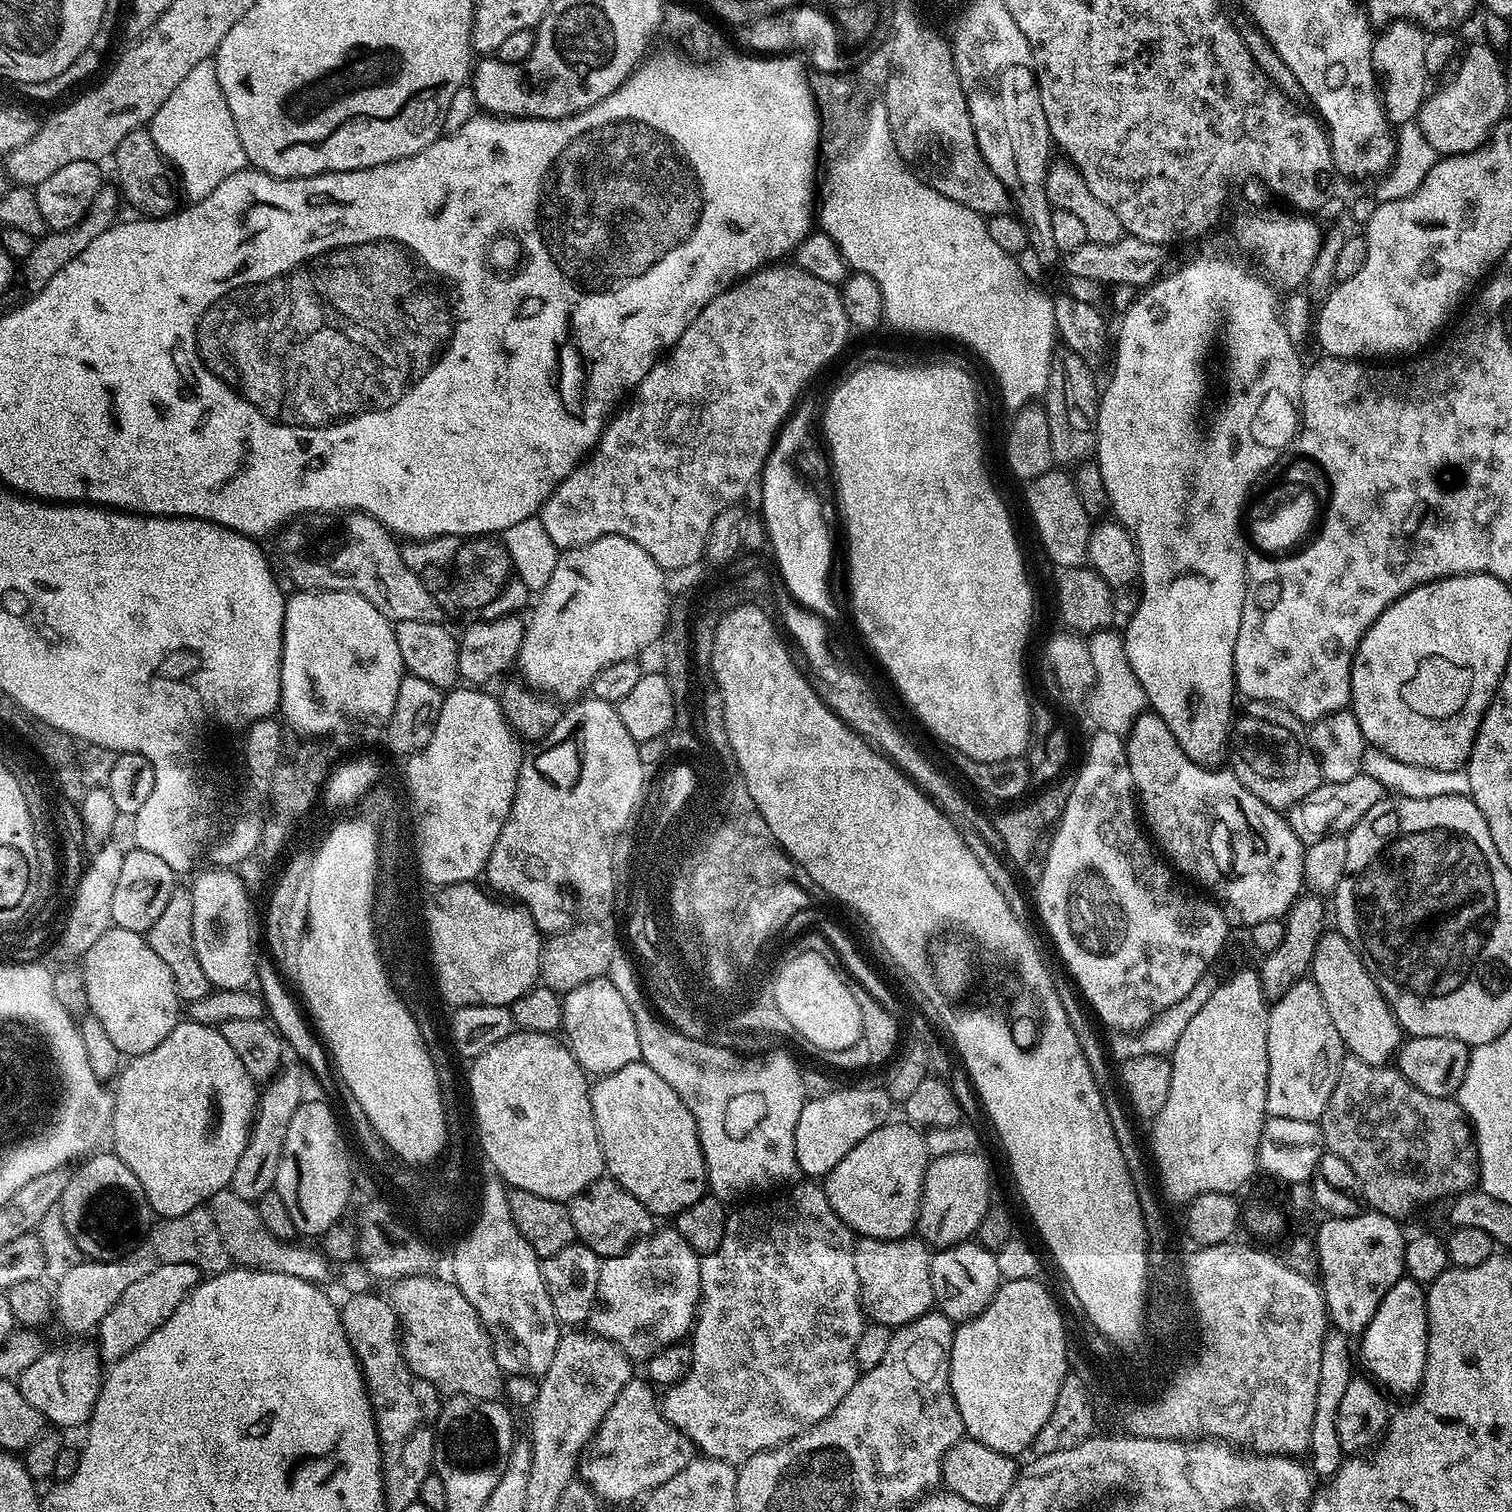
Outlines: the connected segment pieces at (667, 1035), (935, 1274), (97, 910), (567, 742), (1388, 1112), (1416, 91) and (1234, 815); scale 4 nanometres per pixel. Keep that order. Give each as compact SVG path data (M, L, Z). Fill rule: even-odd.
M624 954L617 955L616 961L610 966L607 979L612 980L614 986L618 986L622 998L626 998L626 1006L630 1006L630 1014L634 1014L634 1022L638 1026L640 1060L646 1066L650 1066L650 1070L654 1070L658 1078L670 1082L678 1098L687 1103L690 1114L694 1114L711 1195L731 1202L735 1196L744 1196L747 1192L758 1191L759 1188L768 1188L774 1184L788 1186L799 1181L802 1173L798 1166L798 1158L794 1154L794 1130L798 1126L798 1114L802 1114L804 1109L805 1096L802 1068L796 1065L797 1061L786 1056L775 1059L768 1054L763 1058L748 1058L752 1060L744 1060L740 1064L739 1058L732 1052L723 1052L723 1047L704 1046L698 1049L696 1042L677 1032L653 1011L642 991L641 981L636 981L636 976L632 973L632 964ZM699 1056L708 1061L699 1064L696 1061Z
M978 1242L951 1244L949 1248L939 1249L932 1257L930 1286L934 1290L934 1308L947 1320L963 1322L982 1314L995 1298L1001 1283L996 1252Z
M112 842L101 843L101 848L93 856L91 854L83 869L80 884L72 896L71 907L63 917L64 933L60 936L60 944L68 956L83 958L90 946L94 946L94 942L98 942L98 938L102 938L102 934L106 934L106 930L113 927L110 906L114 903L114 888L118 886L118 874L122 874L125 849L110 843Z
M584 698L569 708L572 709L557 724L555 721L551 725L546 737L548 745L533 756L525 755L508 821L502 826L502 834L498 834L498 842L494 842L486 869L487 887L527 908L544 934L559 934L578 924L609 919L616 900L612 843L621 839L630 814L646 796L646 765L639 760L639 744L622 726L615 707L604 700Z
M1345 1059L1330 1094L1330 1102L1326 1102L1326 1110L1318 1123L1324 1135L1325 1149L1342 1158L1342 1162L1354 1170L1362 1186L1365 1205L1373 1212L1403 1218L1431 1200L1443 1201L1457 1196L1477 1183L1476 1137L1460 1105L1447 1096L1422 1094L1422 1090L1411 1084L1395 1066Z
M1399 18L1393 19L1381 32L1384 33L1381 36L1379 33L1372 41L1372 65L1378 77L1378 91L1384 102L1384 112L1393 125L1411 124L1419 117L1420 107L1429 91L1430 74L1426 70L1424 49L1426 32L1415 20Z
M1146 710L1136 719L1127 734L1126 747L1130 778L1134 778L1136 787L1138 811L1151 839L1171 861L1175 871L1180 874L1185 872L1189 881L1197 880L1201 889L1209 888L1204 890L1219 901L1225 913L1235 923L1237 920L1244 926L1251 926L1266 922L1267 919L1279 920L1287 916L1289 908L1296 897L1301 895L1306 884L1306 848L1300 843L1298 834L1294 834L1287 819L1277 809L1266 806L1262 798L1248 792L1235 772L1220 766L1204 768L1201 764L1194 763L1186 750L1182 750L1178 738L1170 734L1170 726L1166 726L1166 722L1162 722L1162 718L1154 711Z

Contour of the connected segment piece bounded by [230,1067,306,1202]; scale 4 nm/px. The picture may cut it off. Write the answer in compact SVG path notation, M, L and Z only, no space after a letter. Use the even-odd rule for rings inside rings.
M285 1067L279 1075L263 1085L262 1091L258 1096L256 1119L252 1123L252 1134L246 1144L246 1150L242 1150L242 1158L238 1158L238 1166L234 1166L230 1190L234 1194L238 1194L238 1198L242 1198L243 1200L255 1202L258 1198L262 1198L262 1194L266 1194L275 1189L278 1166L280 1165L282 1150L286 1142L286 1130L290 1130L290 1122L294 1118L298 1106L304 1103L306 1099L303 1078L294 1069L287 1068Z

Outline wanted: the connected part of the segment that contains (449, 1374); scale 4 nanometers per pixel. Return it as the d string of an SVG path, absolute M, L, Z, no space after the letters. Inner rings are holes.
M405 1276L391 1285L390 1303L402 1333L402 1351L408 1369L430 1382L445 1397L469 1396L496 1400L505 1391L506 1373L494 1358L492 1339L455 1283L435 1284L432 1278Z

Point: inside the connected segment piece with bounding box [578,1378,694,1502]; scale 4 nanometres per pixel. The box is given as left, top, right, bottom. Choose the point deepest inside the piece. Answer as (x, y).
(636, 1448)

